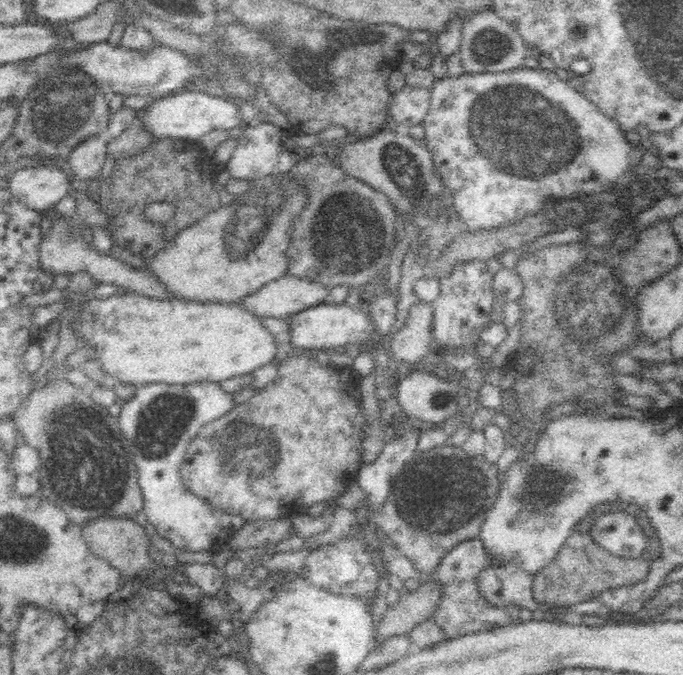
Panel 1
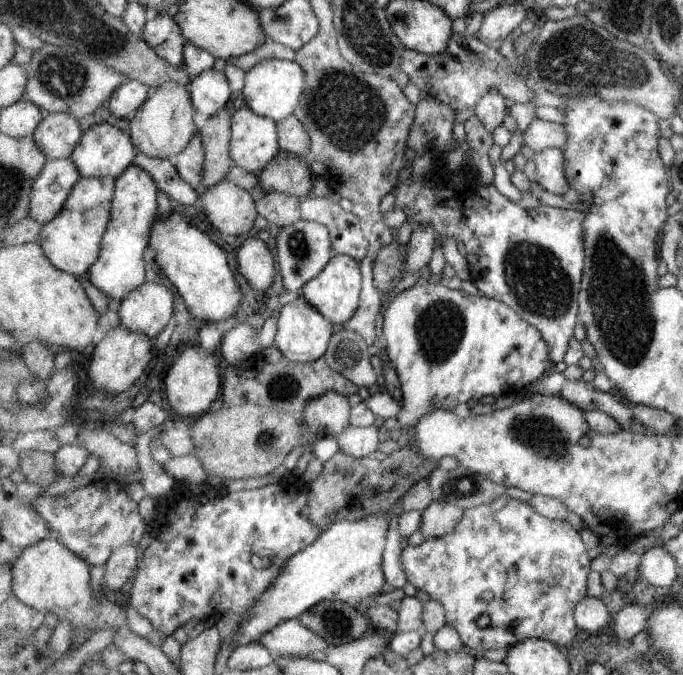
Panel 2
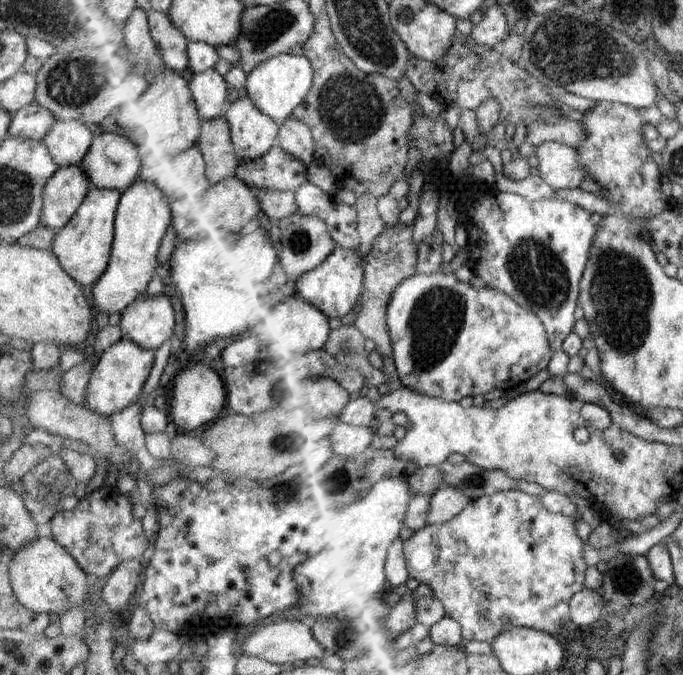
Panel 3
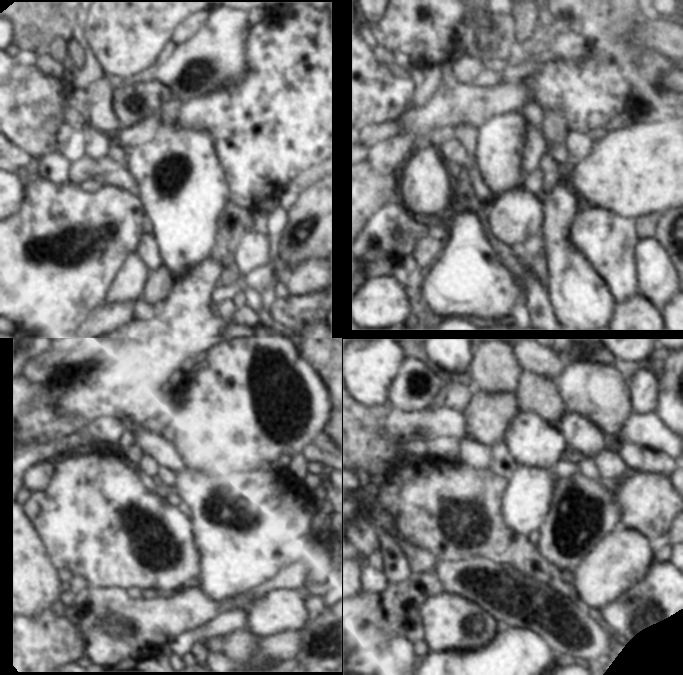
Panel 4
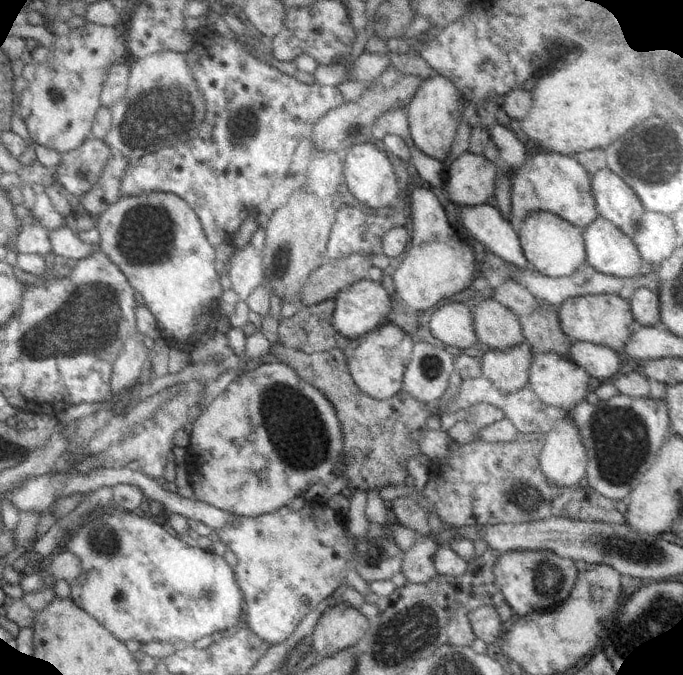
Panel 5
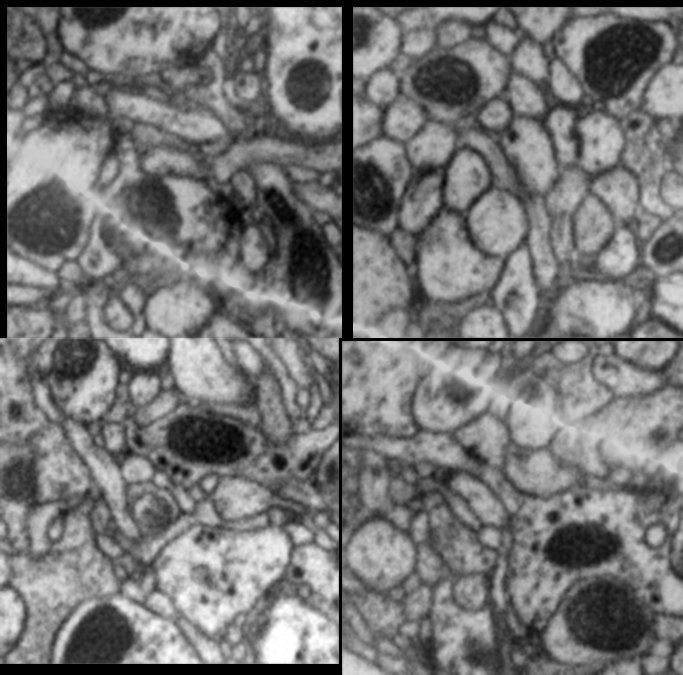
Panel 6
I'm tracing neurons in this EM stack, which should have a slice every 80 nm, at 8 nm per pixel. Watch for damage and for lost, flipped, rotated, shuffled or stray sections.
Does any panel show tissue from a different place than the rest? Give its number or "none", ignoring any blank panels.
1

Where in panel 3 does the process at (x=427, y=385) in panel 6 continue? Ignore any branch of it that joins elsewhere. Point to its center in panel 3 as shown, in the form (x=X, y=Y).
(x=119, y=379)

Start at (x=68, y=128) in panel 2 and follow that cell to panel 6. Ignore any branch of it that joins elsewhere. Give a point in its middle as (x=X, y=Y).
(x=433, y=149)

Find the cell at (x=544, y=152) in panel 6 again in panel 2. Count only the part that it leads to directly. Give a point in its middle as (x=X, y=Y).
(x=163, y=126)

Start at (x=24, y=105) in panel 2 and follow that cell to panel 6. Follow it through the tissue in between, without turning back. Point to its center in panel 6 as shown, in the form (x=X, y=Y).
(x=404, y=120)

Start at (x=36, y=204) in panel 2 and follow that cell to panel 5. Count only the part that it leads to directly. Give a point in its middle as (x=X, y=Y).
(x=614, y=202)

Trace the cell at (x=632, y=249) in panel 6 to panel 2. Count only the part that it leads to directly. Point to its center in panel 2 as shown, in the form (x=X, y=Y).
(x=255, y=261)

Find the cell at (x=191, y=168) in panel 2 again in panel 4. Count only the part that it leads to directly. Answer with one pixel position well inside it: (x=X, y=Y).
(x=530, y=357)

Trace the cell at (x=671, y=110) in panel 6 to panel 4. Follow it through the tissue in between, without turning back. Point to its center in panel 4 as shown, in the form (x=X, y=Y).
(x=523, y=505)

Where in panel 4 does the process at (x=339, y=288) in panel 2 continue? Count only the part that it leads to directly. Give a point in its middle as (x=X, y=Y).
(x=367, y=367)

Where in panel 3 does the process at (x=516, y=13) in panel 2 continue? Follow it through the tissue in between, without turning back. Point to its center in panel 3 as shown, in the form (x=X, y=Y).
(x=492, y=29)

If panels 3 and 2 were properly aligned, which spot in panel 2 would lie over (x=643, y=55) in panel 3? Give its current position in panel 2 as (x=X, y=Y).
(x=646, y=62)

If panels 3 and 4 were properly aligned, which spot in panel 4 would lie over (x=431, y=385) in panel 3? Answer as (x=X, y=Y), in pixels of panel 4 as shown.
(x=244, y=344)

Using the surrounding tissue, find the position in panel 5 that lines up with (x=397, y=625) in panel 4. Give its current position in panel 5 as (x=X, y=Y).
(x=482, y=599)

